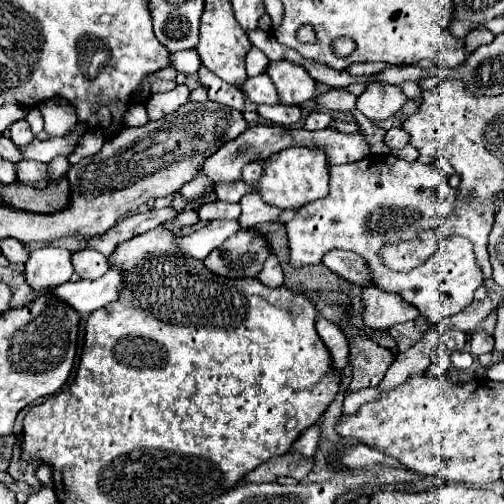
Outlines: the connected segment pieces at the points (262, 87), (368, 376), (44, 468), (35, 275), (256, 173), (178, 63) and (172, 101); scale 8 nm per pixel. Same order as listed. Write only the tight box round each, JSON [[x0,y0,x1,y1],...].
[[239,74,281,106],[349,338,393,390],[35,462,53,486],[25,246,73,292],[241,158,267,184],[171,50,201,74],[145,84,189,120]]

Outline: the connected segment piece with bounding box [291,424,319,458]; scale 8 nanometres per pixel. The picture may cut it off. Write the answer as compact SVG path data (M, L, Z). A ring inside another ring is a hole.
M315 424L315 426L311 426L309 430L305 430L305 432L299 436L299 440L293 444L291 450L303 454L306 458L310 458L315 454L317 442L319 442L319 428L317 428L317 424Z

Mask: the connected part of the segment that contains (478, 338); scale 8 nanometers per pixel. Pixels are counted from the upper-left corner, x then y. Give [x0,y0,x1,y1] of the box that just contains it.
[469,330,493,356]

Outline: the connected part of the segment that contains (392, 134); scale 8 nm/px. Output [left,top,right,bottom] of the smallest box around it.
[385,128,409,148]

